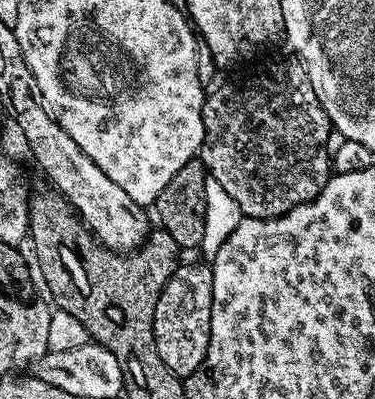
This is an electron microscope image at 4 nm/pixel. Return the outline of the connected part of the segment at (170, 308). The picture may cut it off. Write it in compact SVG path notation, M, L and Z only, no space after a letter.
M207 262L177 266L158 297L152 322L152 344L166 366L175 375L187 377L204 363L210 345L210 313L212 312L212 268Z

